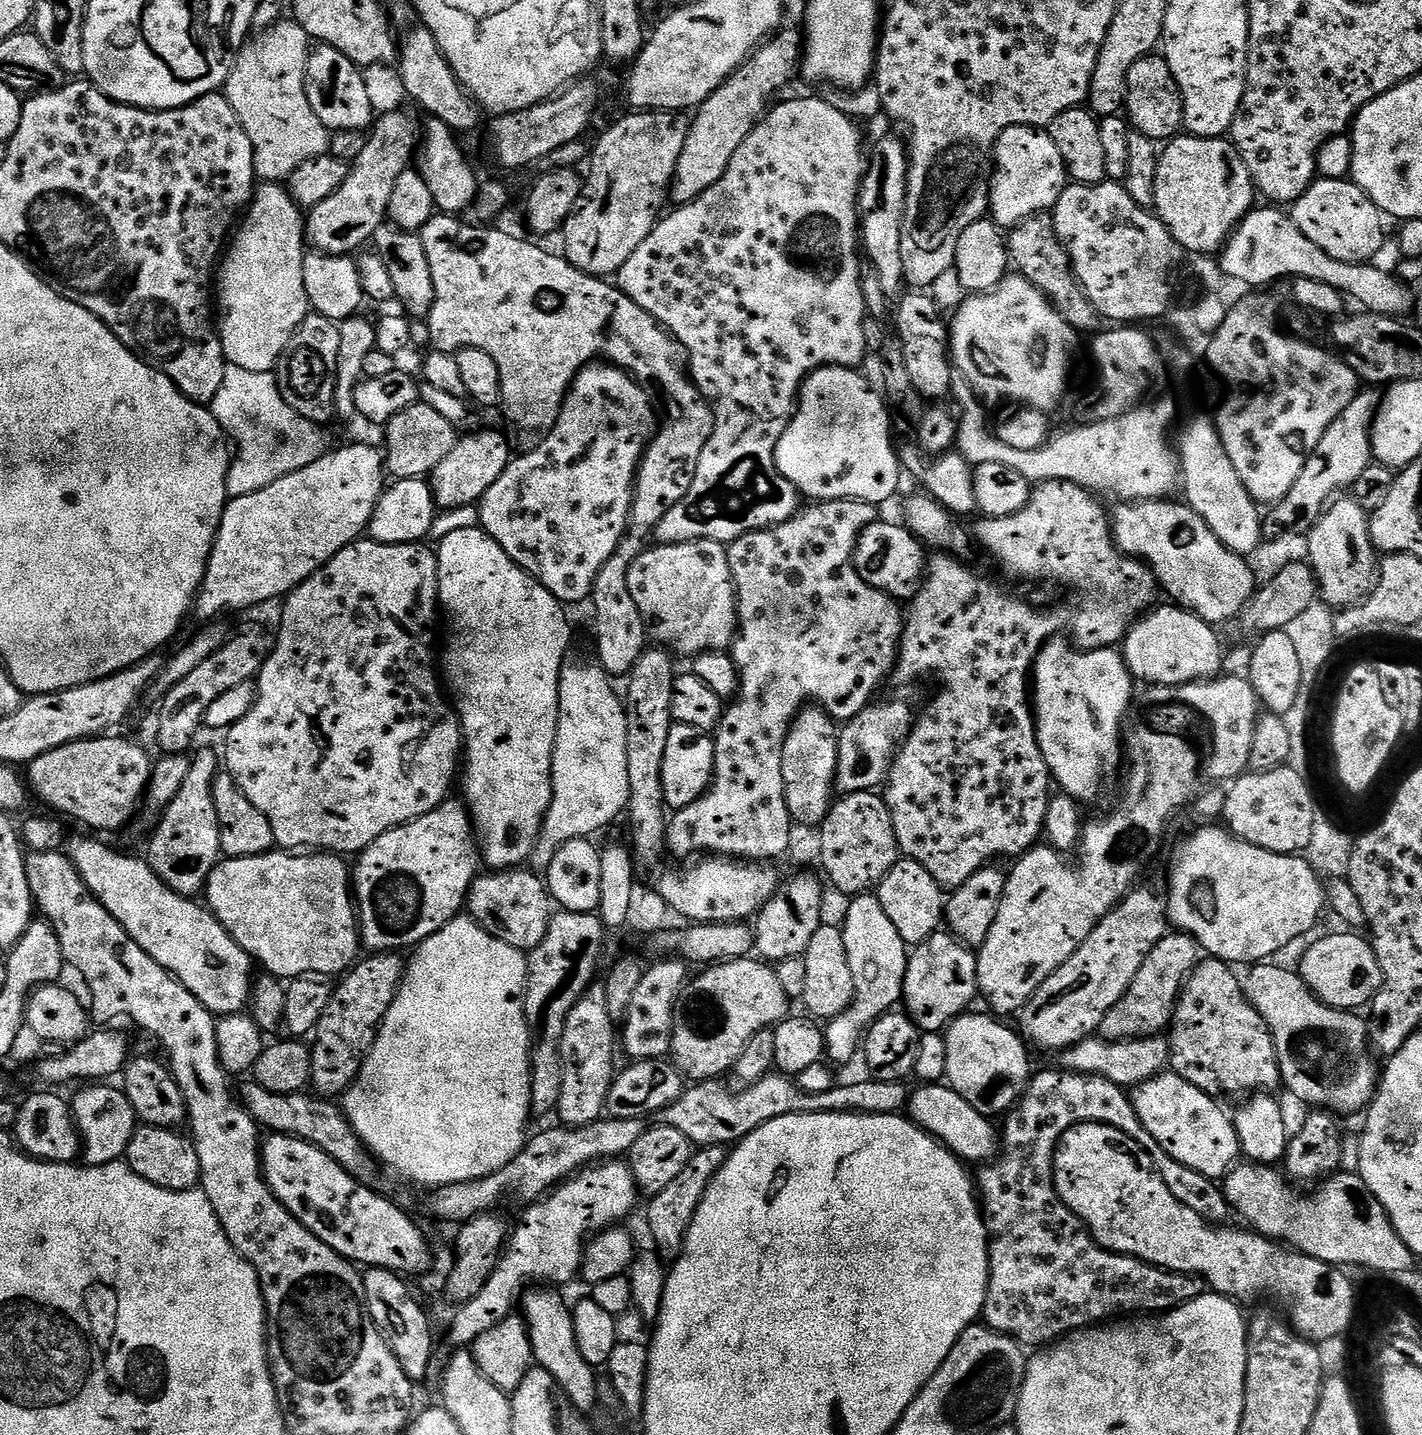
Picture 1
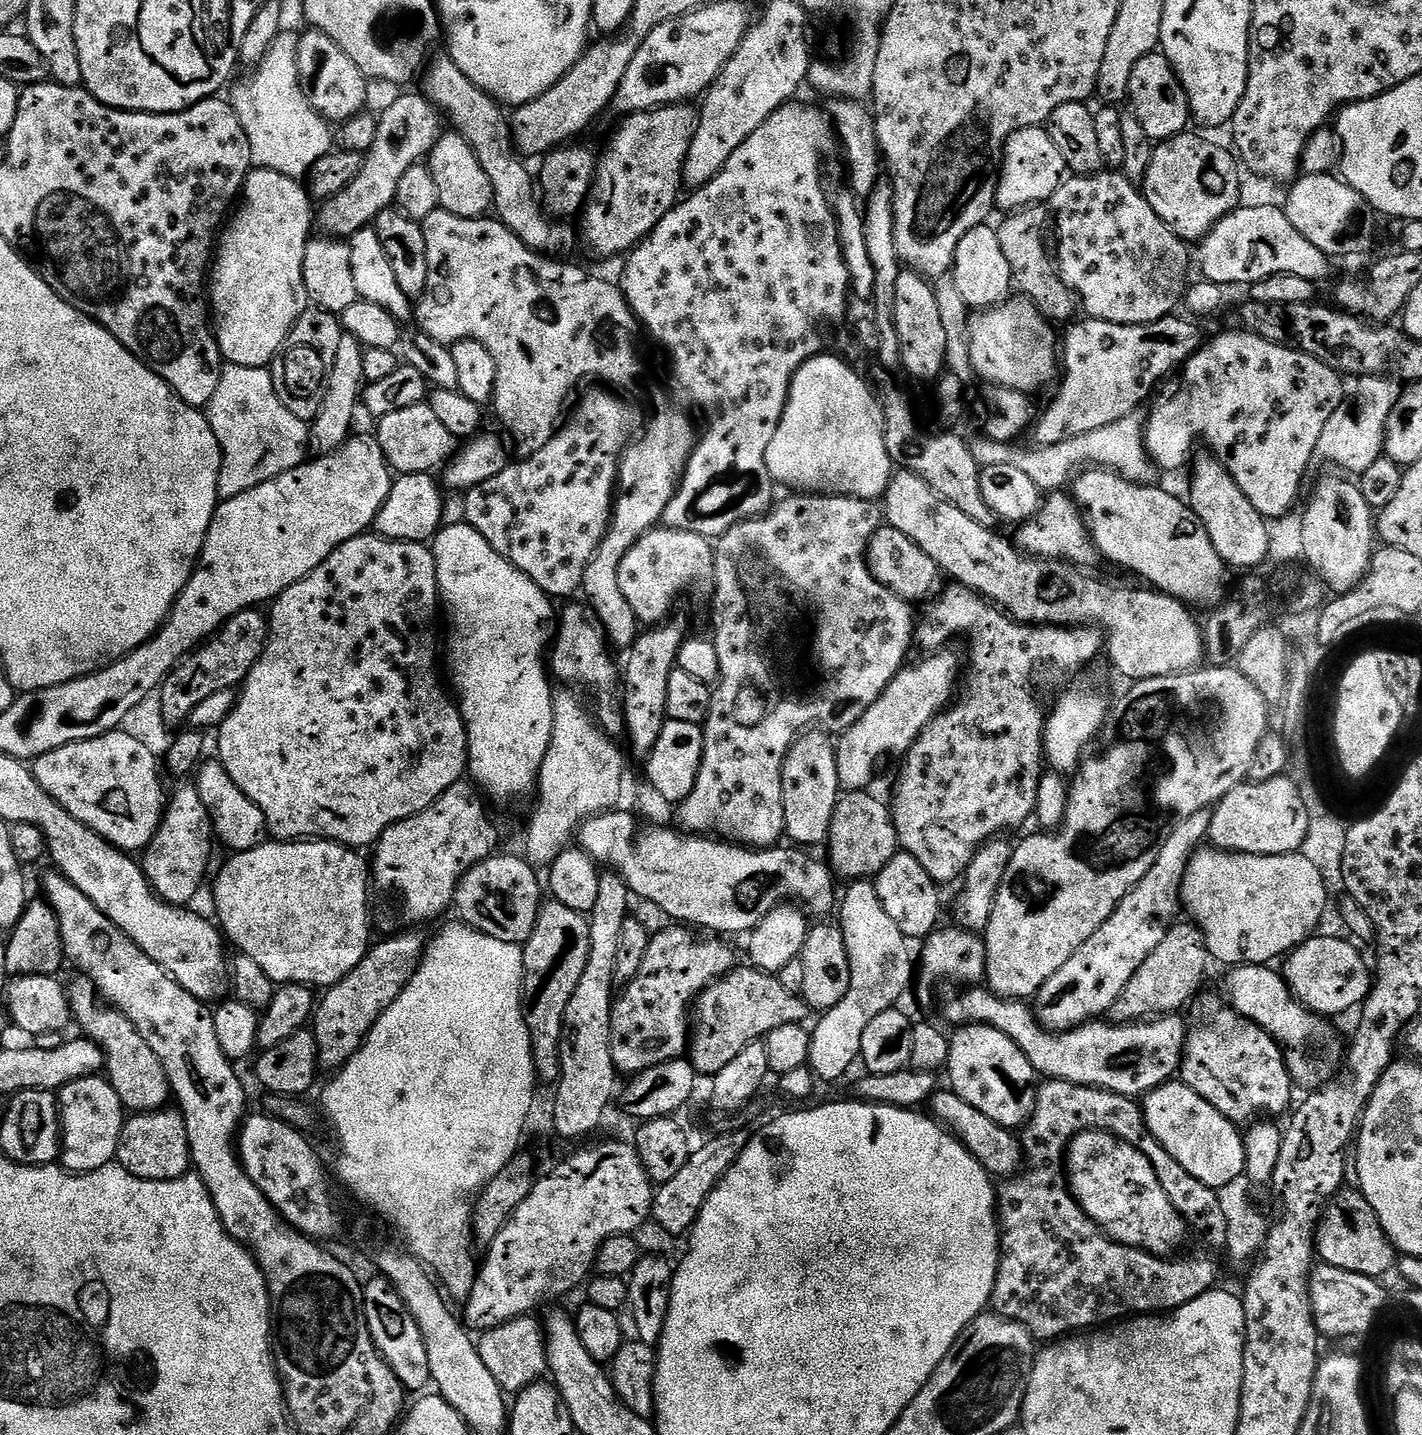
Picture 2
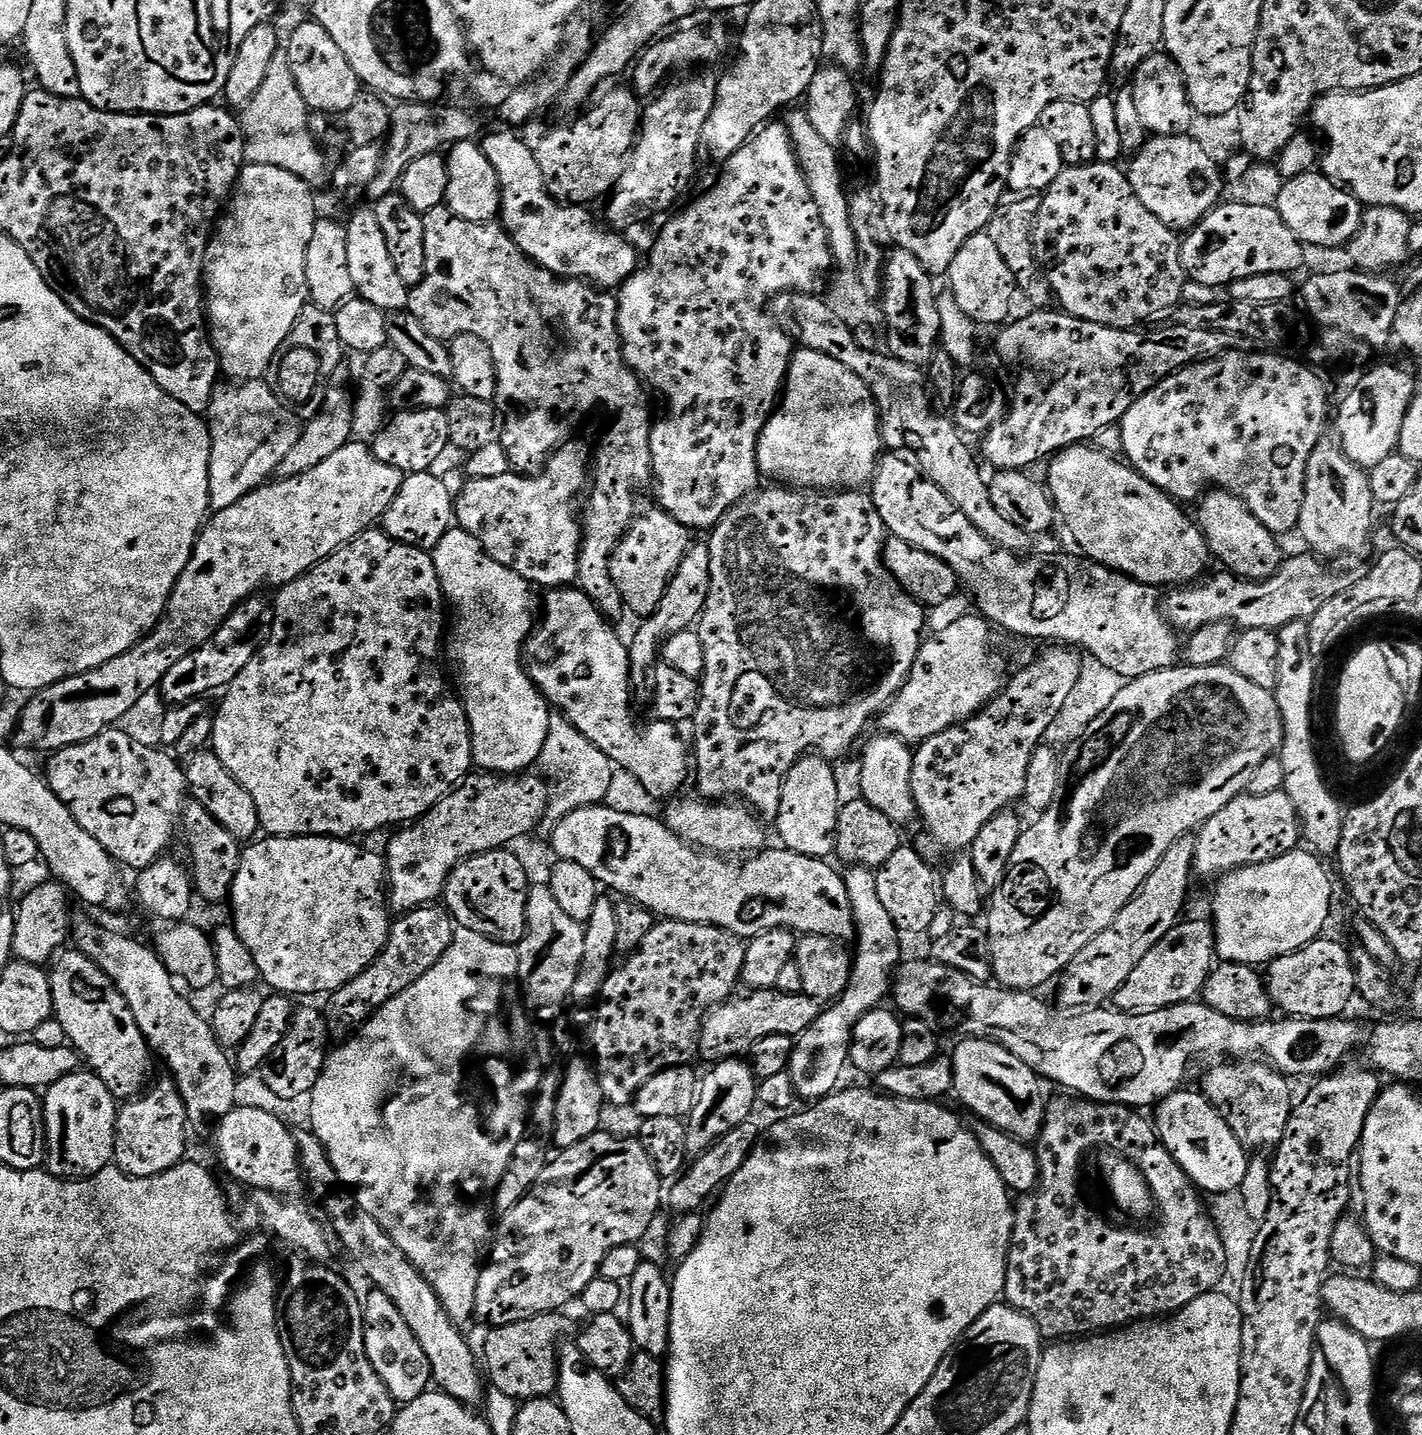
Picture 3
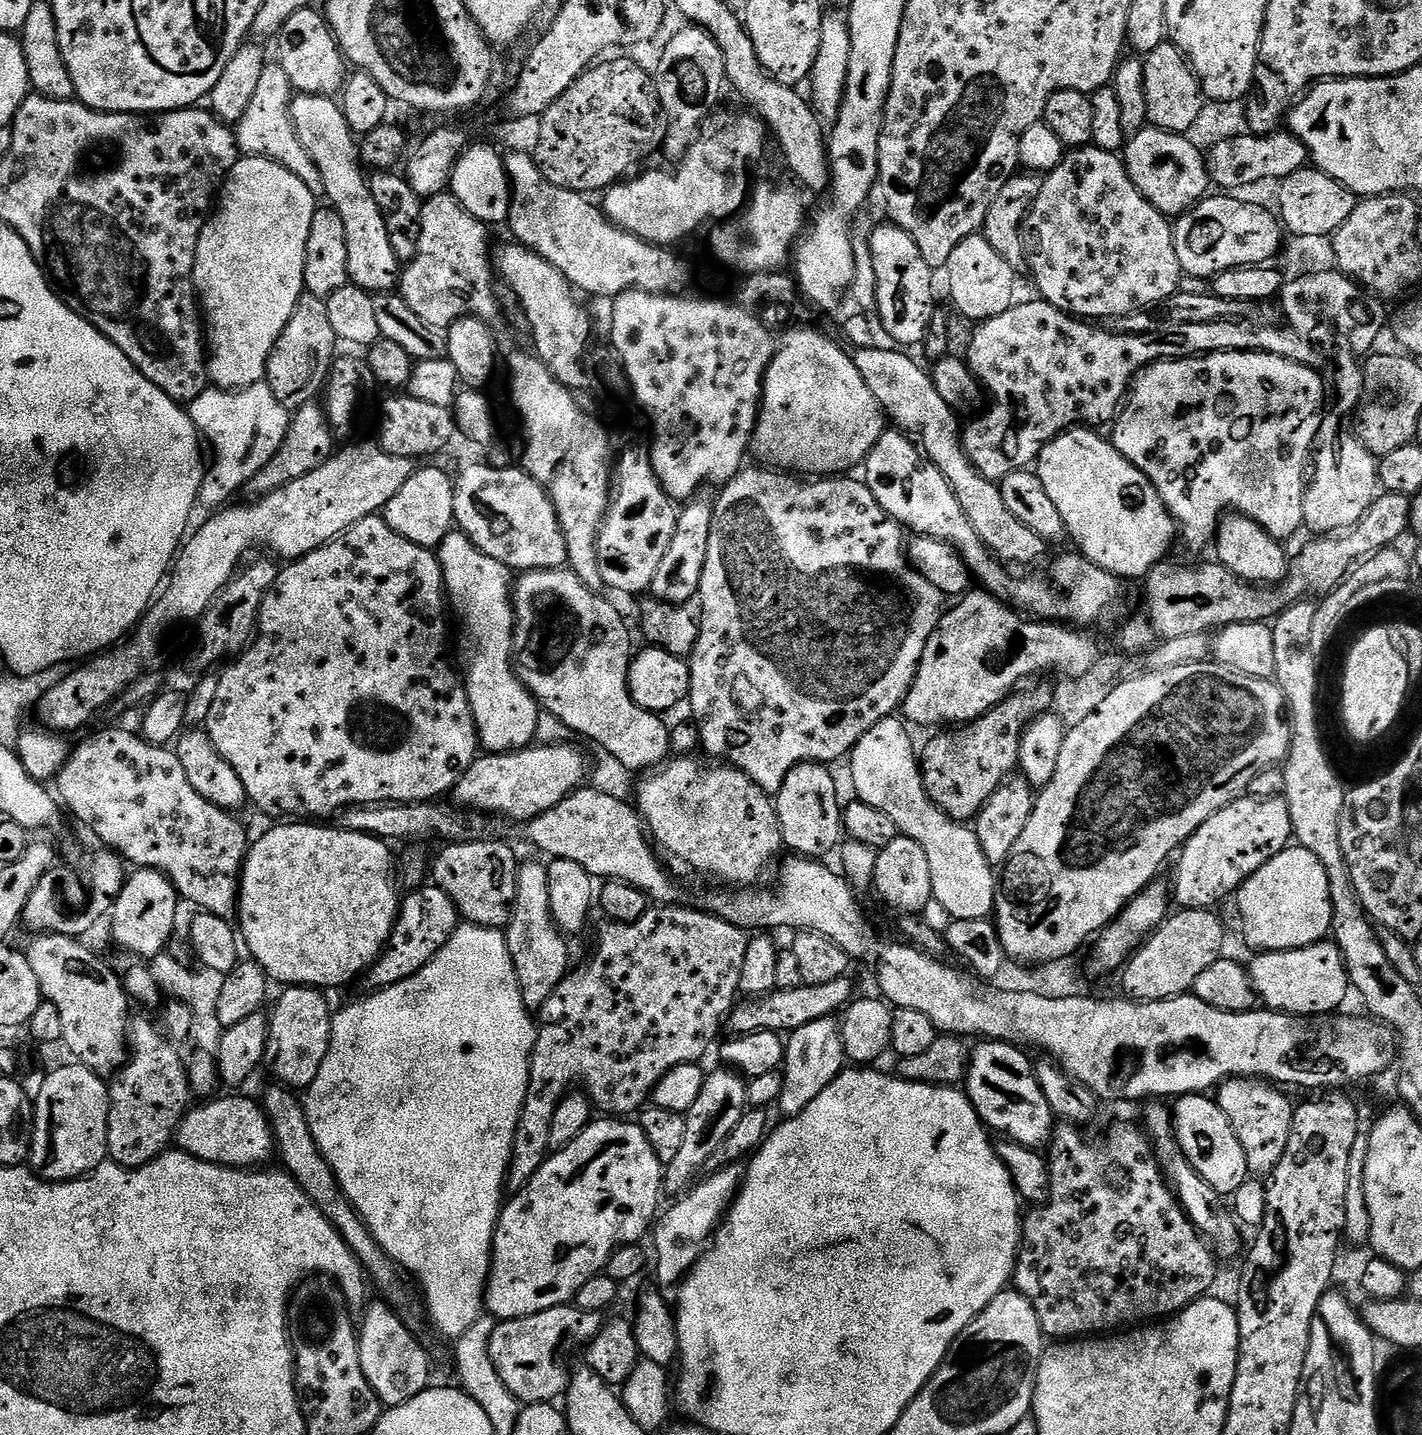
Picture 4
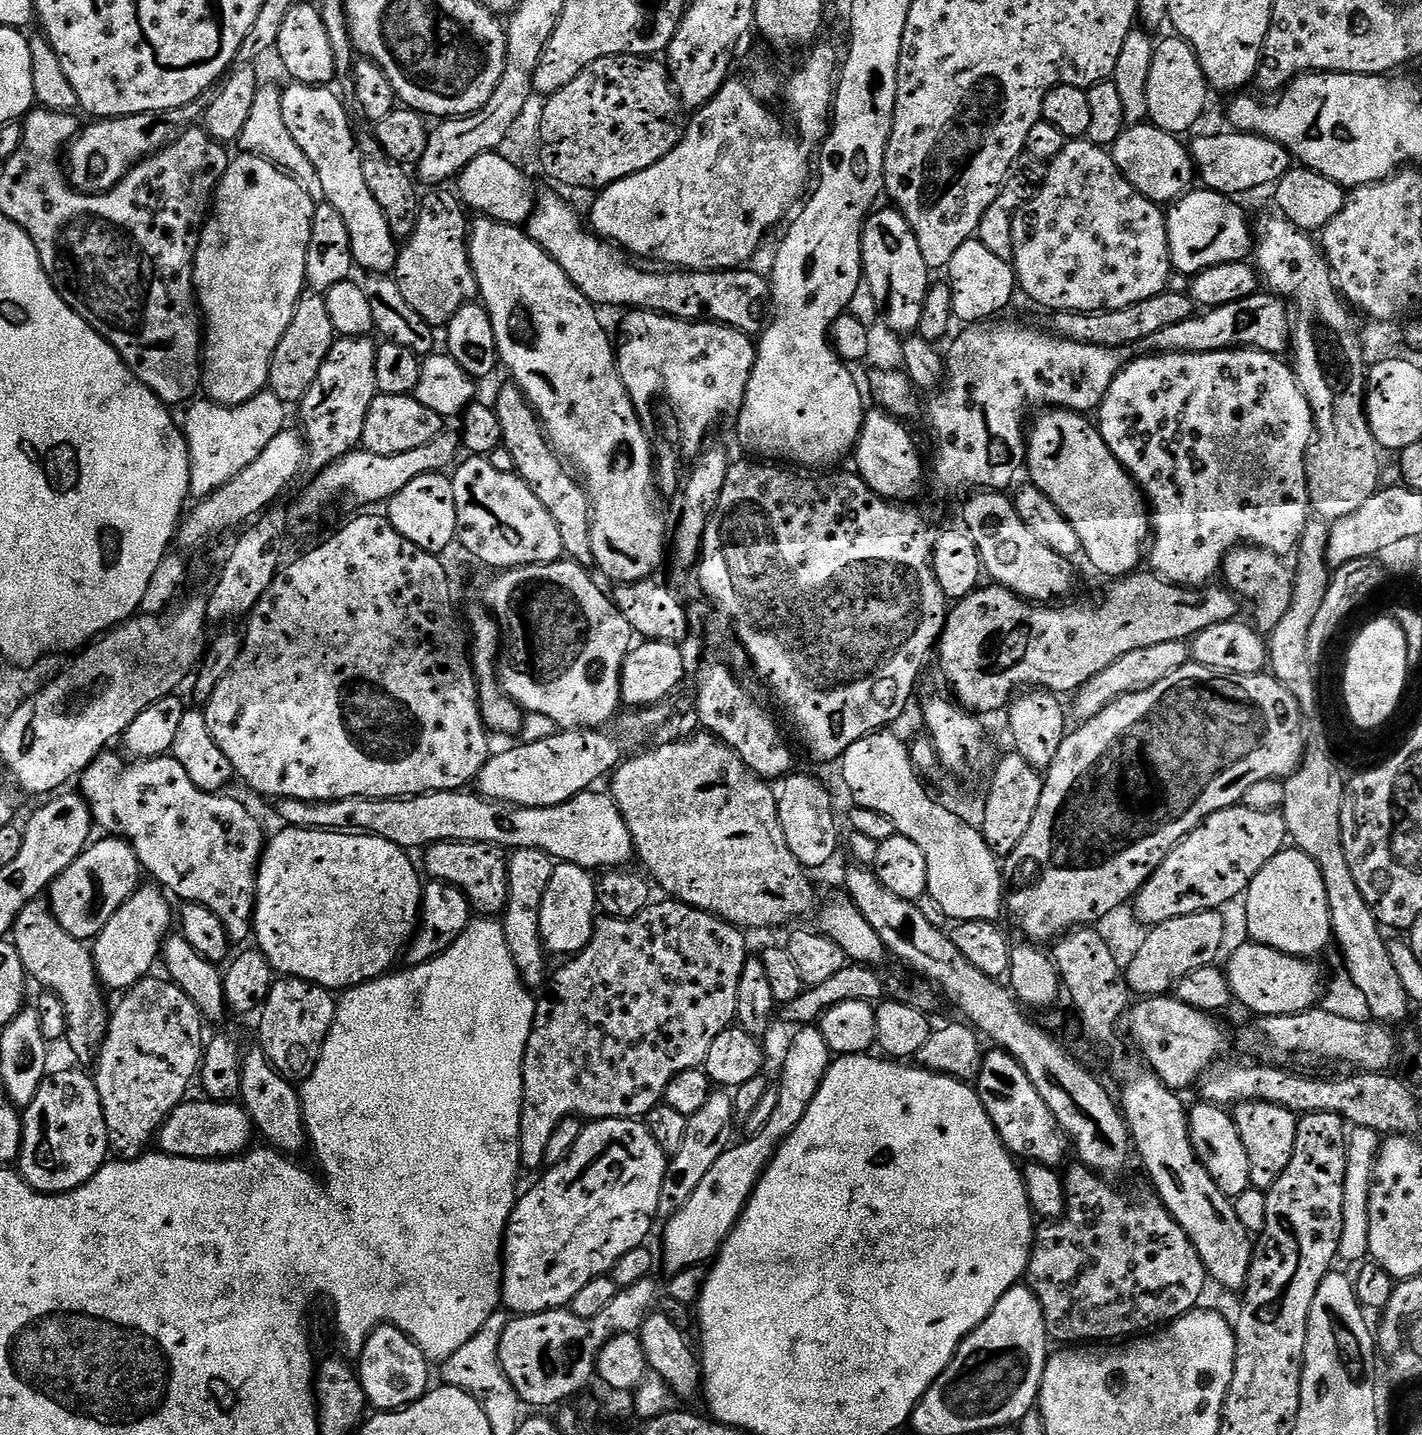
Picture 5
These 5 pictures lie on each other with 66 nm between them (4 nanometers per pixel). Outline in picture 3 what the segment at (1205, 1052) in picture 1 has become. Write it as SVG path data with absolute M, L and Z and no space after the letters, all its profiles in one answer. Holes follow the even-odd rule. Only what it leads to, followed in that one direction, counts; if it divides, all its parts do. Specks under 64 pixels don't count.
M1240 1058L1235 1062L1221 1062L1207 1069L1203 1096L1226 1118L1226 1126L1234 1130L1234 1138L1245 1150L1275 1149L1288 1129L1294 1099L1289 1077L1260 1058Z

